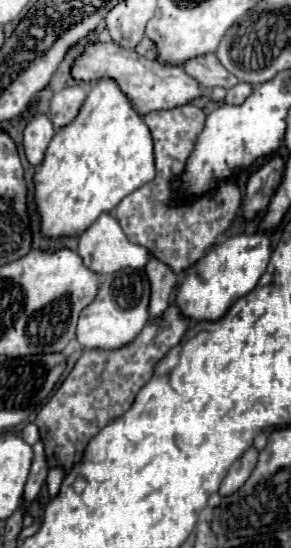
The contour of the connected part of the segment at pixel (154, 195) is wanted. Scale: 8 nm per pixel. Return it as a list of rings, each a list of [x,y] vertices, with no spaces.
[[[184,104],[182,108],[150,112],[144,116],[144,120],[154,136],[158,174],[152,182],[144,184],[116,206],[116,218],[130,242],[142,244],[152,256],[172,266],[174,272],[180,274],[196,264],[212,248],[216,238],[230,228],[238,214],[242,194],[238,190],[236,178],[230,176],[218,180],[218,186],[206,194],[178,196],[186,160],[192,154],[196,138],[204,128],[204,112],[200,108],[194,104]]]

